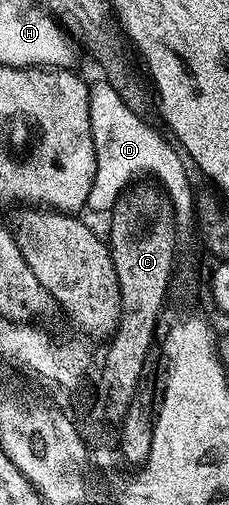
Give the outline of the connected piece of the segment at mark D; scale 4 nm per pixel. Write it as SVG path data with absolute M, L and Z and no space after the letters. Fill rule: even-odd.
M108 81L97 84L94 82L90 86L89 108L91 109L91 137L95 145L97 164L95 177L91 181L91 193L87 193L85 207L93 211L112 212L119 203L117 187L128 188L129 181L135 175L141 175L137 177L152 177L168 195L177 214L178 228L185 229L192 219L194 222L195 188L193 189L189 184L190 168L182 152L168 138L165 140L147 120L140 119L133 112L134 108L125 102L125 98Z

